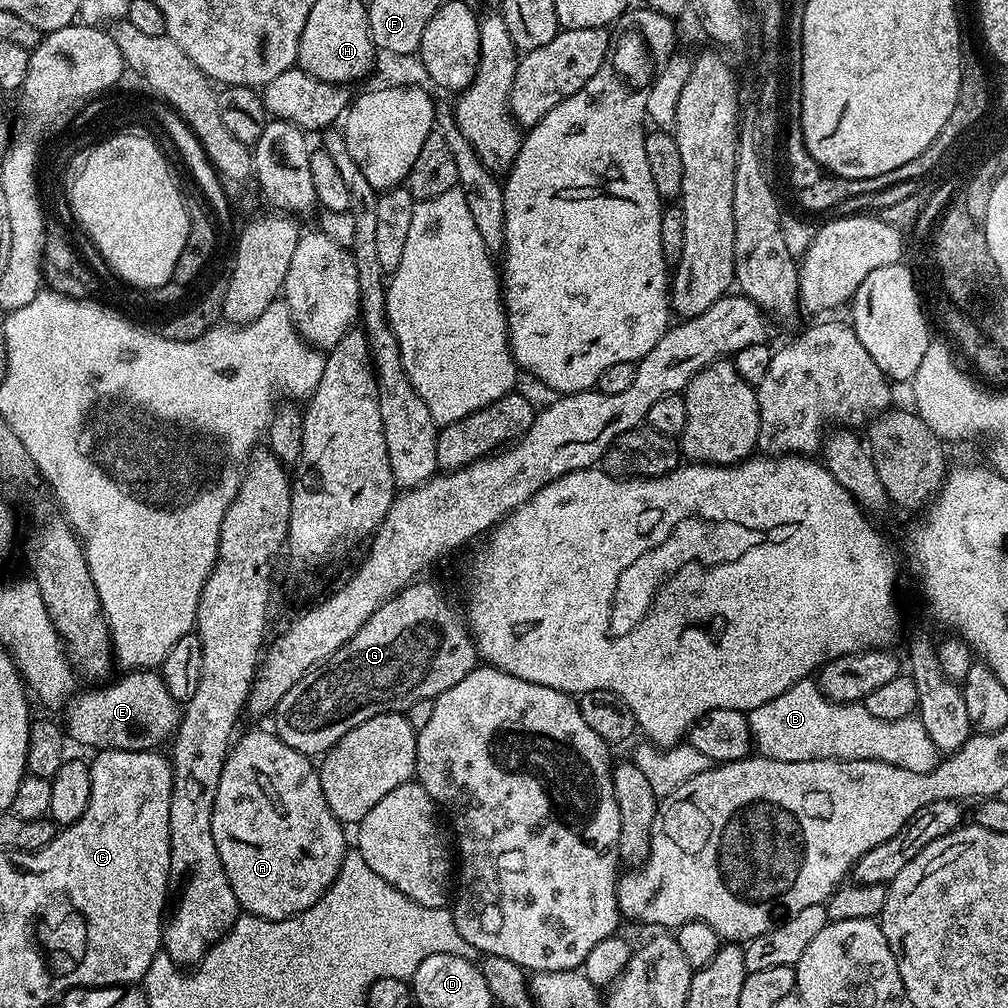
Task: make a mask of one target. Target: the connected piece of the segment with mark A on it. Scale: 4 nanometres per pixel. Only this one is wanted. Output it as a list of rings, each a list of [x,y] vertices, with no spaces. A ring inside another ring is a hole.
[[[256,728],[239,740],[240,737],[229,747],[228,757],[224,759],[222,766],[222,778],[218,782],[218,798],[214,798],[214,814],[212,815],[214,846],[218,846],[218,858],[222,858],[226,878],[234,890],[234,898],[238,898],[241,909],[245,913],[260,916],[264,920],[285,920],[314,906],[314,902],[318,902],[318,898],[322,898],[322,894],[326,894],[326,890],[336,881],[336,875],[342,866],[346,851],[346,845],[344,845],[346,828],[338,818],[334,818],[330,806],[326,806],[326,794],[322,794],[322,782],[317,765],[309,757],[286,746],[286,742],[282,742],[282,738],[272,730],[263,732],[262,729]]]

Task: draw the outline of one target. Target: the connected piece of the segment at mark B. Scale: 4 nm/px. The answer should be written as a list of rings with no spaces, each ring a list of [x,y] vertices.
[[[812,678],[799,680],[747,717],[755,751],[772,760],[877,760],[897,764],[902,770],[929,772],[942,759],[930,734],[926,734],[926,726],[915,715],[886,722],[874,718],[863,703],[835,704],[821,694],[819,683]]]

